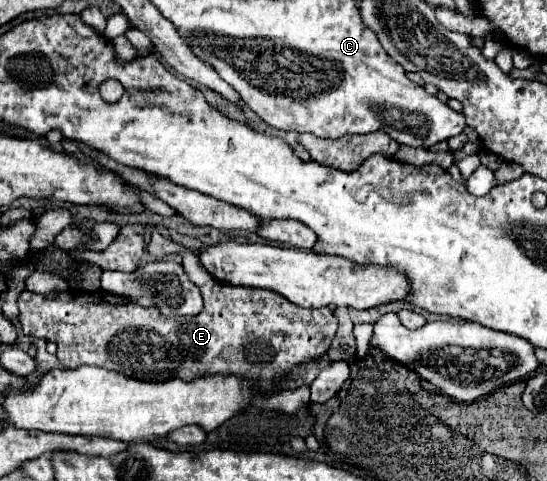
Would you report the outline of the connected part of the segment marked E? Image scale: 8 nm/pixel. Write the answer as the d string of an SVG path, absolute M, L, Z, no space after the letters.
M206 272L206 278L208 278L208 284L198 284L202 286L204 290L204 308L198 316L186 316L186 318L166 318L160 314L160 310L156 306L150 306L150 308L144 308L140 306L136 300L130 300L130 298L120 298L116 294L108 294L108 292L58 292L58 296L54 298L48 298L46 294L34 294L34 292L20 292L18 296L18 320L22 324L22 330L24 334L28 336L28 330L32 330L32 336L36 338L46 338L46 340L52 340L56 342L58 346L58 360L66 366L66 368L78 368L78 366L84 366L84 364L92 364L92 366L104 366L108 370L114 370L114 372L124 372L126 376L130 378L138 378L138 380L170 380L170 378L182 378L182 380L194 380L194 378L202 378L202 376L210 376L210 374L216 374L216 372L234 372L234 374L246 374L246 376L260 376L262 384L268 384L272 378L274 378L274 370L284 370L288 372L290 368L294 366L300 366L300 364L306 364L310 362L312 358L316 356L322 356L326 354L326 350L330 348L332 344L332 338L338 330L338 320L336 316L332 314L330 308L320 308L320 310L306 310L306 308L298 308L294 304L290 304L284 296L276 294L276 292L270 292L270 290L258 290L258 288L244 288L244 286L230 286L230 284L222 284L218 280L214 280L208 272Z

